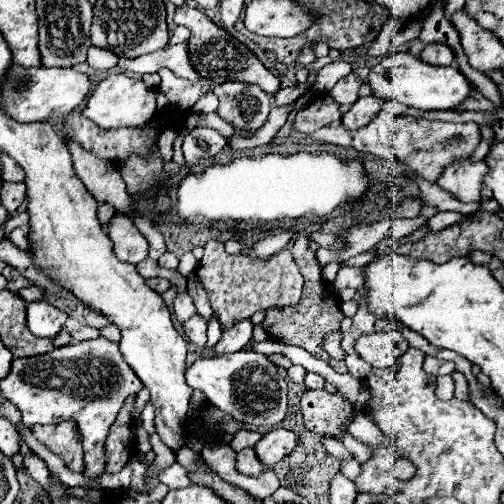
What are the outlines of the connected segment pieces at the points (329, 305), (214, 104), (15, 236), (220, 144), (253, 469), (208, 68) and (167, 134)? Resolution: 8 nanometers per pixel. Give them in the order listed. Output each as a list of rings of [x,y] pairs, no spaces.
[[[298,233],[296,235],[296,241],[294,241],[294,247],[292,247],[292,255],[300,267],[300,273],[304,275],[304,293],[302,293],[302,301],[298,305],[290,305],[290,307],[280,307],[280,309],[268,309],[266,311],[266,317],[264,317],[264,329],[266,333],[276,339],[276,341],[282,341],[286,345],[298,345],[298,347],[304,347],[308,353],[312,353],[314,357],[326,361],[334,371],[338,373],[346,373],[346,363],[344,361],[336,361],[332,359],[322,343],[324,343],[324,335],[328,333],[334,333],[340,329],[340,323],[344,319],[344,313],[340,309],[340,303],[338,299],[330,299],[330,291],[326,289],[326,283],[322,281],[320,277],[320,265],[316,261],[316,255],[312,251],[308,251],[308,243],[310,243],[310,237],[308,233]]]
[[[210,89],[206,95],[202,95],[198,99],[198,103],[194,105],[194,111],[198,113],[212,113],[218,109],[218,101],[216,101],[216,93]]]
[[[14,229],[10,235],[10,241],[16,245],[16,247],[20,247],[22,251],[30,251],[30,243],[28,243],[28,235],[22,231],[22,229]]]
[[[194,127],[182,143],[186,163],[196,163],[200,157],[212,157],[226,147],[226,139],[210,127]]]
[[[244,449],[236,455],[236,469],[244,475],[260,475],[264,473],[268,467],[264,463],[260,463],[260,459],[256,459],[254,449]]]
[[[182,5],[182,7],[176,9],[174,23],[176,25],[188,25],[192,29],[192,35],[188,39],[192,63],[194,63],[196,71],[202,77],[210,79],[214,85],[220,85],[220,83],[226,83],[226,81],[244,81],[244,83],[254,83],[254,85],[262,87],[268,95],[274,95],[280,89],[278,77],[272,75],[260,63],[260,59],[242,41],[238,41],[230,33],[226,33],[224,29],[220,29],[218,25],[214,25],[202,11],[192,9],[188,5]]]
[[[168,129],[168,131],[162,131],[162,133],[160,133],[158,149],[160,149],[162,159],[164,159],[166,163],[172,159],[172,143],[174,143],[174,139],[176,139],[176,137],[178,137],[178,133],[176,133],[176,131],[172,131],[172,129]]]

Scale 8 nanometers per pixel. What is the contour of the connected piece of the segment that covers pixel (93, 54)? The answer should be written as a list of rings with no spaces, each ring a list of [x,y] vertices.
[[[90,47],[88,49],[88,65],[98,69],[98,71],[108,71],[108,69],[114,69],[118,65],[118,57],[112,51]]]

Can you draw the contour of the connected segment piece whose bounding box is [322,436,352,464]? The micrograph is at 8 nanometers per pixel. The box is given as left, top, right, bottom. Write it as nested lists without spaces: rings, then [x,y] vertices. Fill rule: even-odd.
[[[325,436],[322,441],[328,453],[336,458],[339,463],[342,464],[342,461],[344,461],[344,459],[352,456],[352,454],[343,446],[342,439],[340,437],[335,438]],[[344,452],[346,453],[345,457]]]

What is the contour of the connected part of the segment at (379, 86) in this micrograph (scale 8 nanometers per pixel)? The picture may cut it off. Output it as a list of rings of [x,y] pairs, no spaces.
[[[404,51],[386,55],[376,67],[372,67],[368,75],[368,83],[376,97],[394,99],[406,107],[416,107],[422,111],[458,109],[472,93],[470,81],[456,67],[428,65],[416,55]]]

